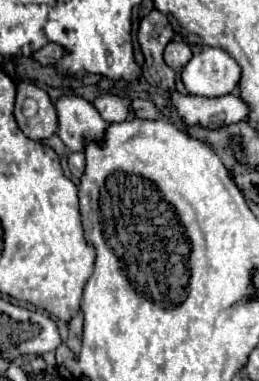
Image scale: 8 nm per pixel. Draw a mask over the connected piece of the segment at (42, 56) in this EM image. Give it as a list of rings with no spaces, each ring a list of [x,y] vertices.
[[[46,44],[40,52],[34,54],[34,58],[40,62],[40,64],[56,64],[60,58],[66,56],[66,50],[60,48],[58,44]]]

